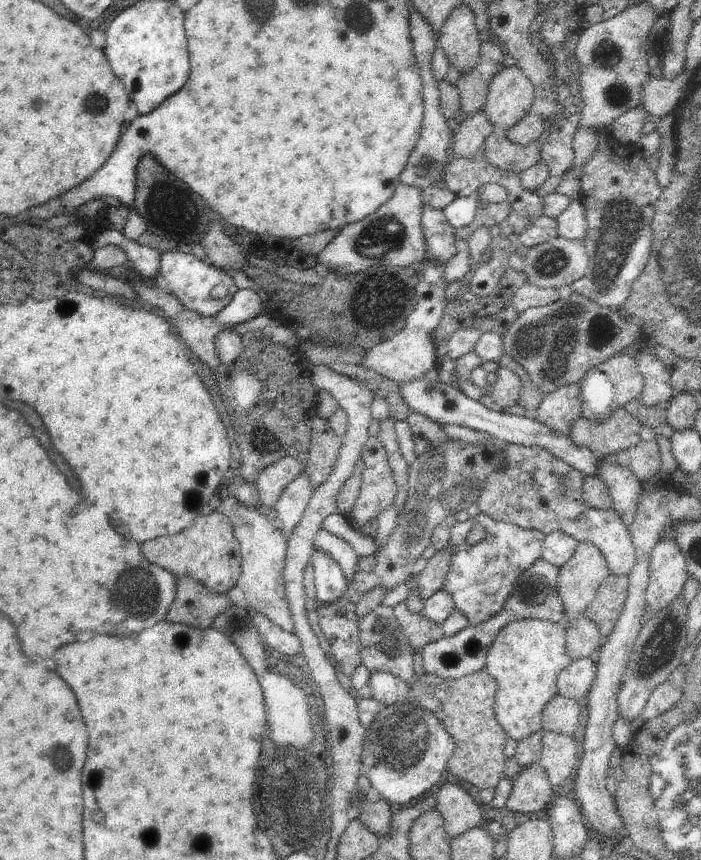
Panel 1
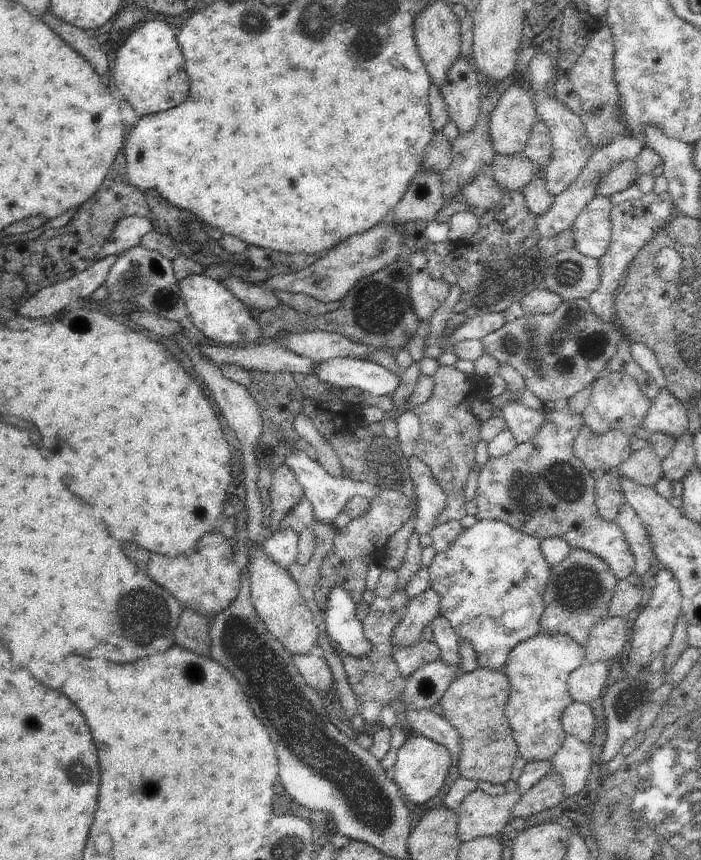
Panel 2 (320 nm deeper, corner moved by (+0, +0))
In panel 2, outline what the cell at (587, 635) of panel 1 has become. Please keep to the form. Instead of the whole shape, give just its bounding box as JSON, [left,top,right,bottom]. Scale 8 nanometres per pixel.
[585,617,632,662]

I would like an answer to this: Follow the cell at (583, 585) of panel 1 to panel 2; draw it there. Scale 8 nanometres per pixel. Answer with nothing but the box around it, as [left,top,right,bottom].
[538,547,619,648]

